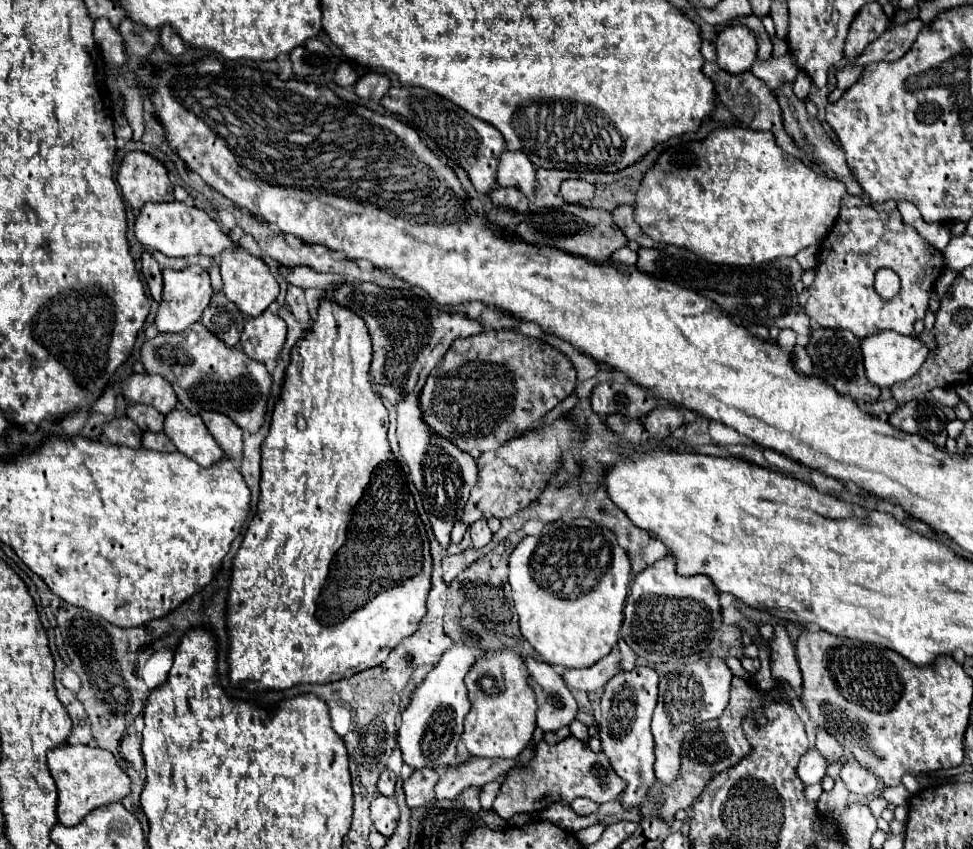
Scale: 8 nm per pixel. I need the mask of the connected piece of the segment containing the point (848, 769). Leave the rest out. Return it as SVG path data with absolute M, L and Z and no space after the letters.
M849 757L847 763L841 769L841 779L845 781L847 789L855 795L871 795L871 793L879 793L877 789L877 777L867 771L855 757Z

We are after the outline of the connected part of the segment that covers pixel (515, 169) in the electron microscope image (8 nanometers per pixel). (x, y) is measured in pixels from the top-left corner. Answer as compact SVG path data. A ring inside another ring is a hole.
M503 151L497 167L501 187L517 187L527 197L535 193L535 169L523 151Z

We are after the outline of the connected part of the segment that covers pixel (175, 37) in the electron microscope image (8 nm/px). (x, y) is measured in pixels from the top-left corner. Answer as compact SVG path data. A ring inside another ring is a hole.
M167 25L167 27L161 29L161 45L163 45L163 49L165 49L167 53L171 53L171 55L175 55L175 57L185 51L183 39L179 39L179 33L177 33L171 25Z

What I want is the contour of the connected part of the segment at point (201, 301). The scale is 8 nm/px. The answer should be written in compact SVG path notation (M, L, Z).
M191 265L181 271L163 269L163 281L165 281L163 301L161 301L157 317L155 317L155 327L159 329L159 333L181 333L185 327L189 327L191 323L201 319L203 309L211 301L213 287L211 287L209 273L205 269L201 269L199 265Z

